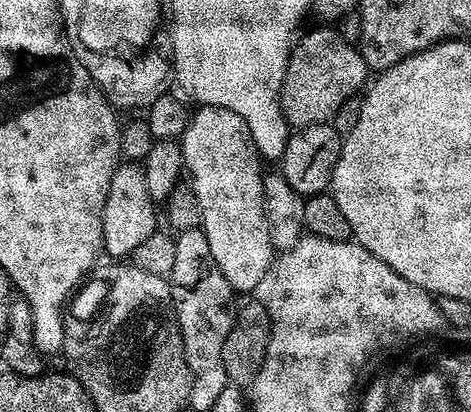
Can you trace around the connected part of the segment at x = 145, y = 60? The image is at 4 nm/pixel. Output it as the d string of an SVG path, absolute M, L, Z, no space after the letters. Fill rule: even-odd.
M76 34L69 36L69 45L76 50L79 62L83 62L83 66L91 74L93 81L101 87L101 91L105 93L105 97L109 99L114 109L148 109L149 105L155 102L155 98L166 95L168 88L165 87L171 84L171 60L166 53L164 56L161 52L145 50L135 55L137 57L133 61L120 60L117 54L102 54L82 47Z

